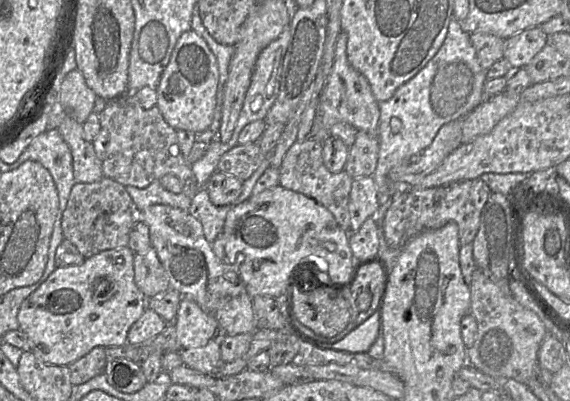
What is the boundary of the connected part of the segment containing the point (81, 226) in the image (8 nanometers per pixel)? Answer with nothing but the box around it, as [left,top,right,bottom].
[62,176,142,259]

